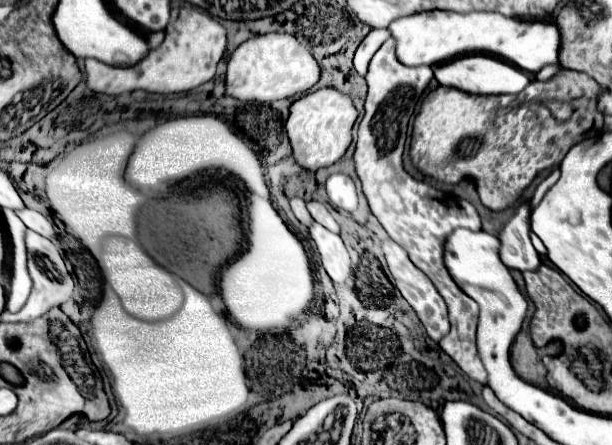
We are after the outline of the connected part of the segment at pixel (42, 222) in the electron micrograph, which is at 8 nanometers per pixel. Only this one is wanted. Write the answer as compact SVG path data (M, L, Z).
M33 209L17 211L17 215L19 215L19 219L21 219L29 229L33 229L33 231L37 231L37 233L49 237L49 239L55 239L55 237L57 237L55 227L53 227L53 221L47 219L45 215L41 215L41 213L33 211Z

